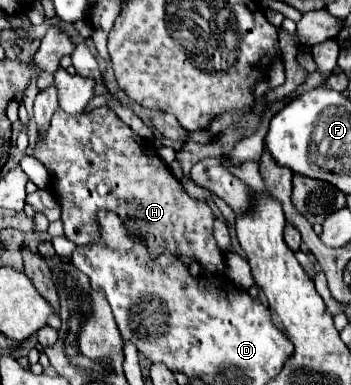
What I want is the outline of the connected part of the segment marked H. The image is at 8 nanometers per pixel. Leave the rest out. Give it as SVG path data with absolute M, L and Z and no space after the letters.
M100 106L90 114L64 114L64 110L56 110L50 130L38 138L32 156L38 158L46 170L52 174L52 190L62 206L62 222L66 238L78 246L90 244L100 238L96 224L96 210L108 208L114 210L126 224L136 240L144 240L148 244L150 254L158 256L162 252L170 252L176 256L196 258L206 270L222 272L224 256L212 236L214 214L204 200L194 200L186 194L184 186L174 178L170 168L156 158L156 150L138 134L134 134L108 106Z

